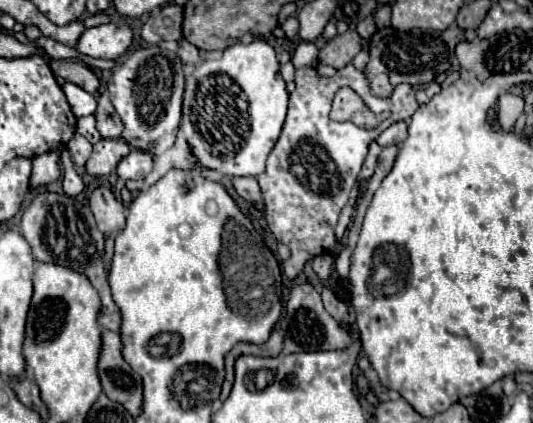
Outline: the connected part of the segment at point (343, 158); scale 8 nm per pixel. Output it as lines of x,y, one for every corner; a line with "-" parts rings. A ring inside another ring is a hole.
353,65
339,69
337,75
329,79
321,77
311,67
303,67
295,71
295,83
297,89
289,97
289,113
283,125
283,133
267,159
265,173
257,177
265,201
267,225
277,241
287,245
293,253
283,263
283,271
291,279
303,271
307,261
317,255
331,253
337,247
335,225
341,209
347,205
353,183
361,173
369,143
375,141
389,125
397,121
409,121
419,107
415,101
415,91
407,83
395,87
389,99
375,97
365,75
-
341,87
351,87
375,113
391,111
393,115
371,131
359,129
353,123
335,123
329,117
329,111
333,95

